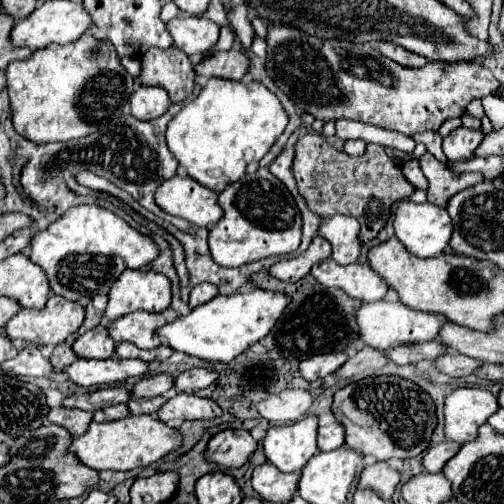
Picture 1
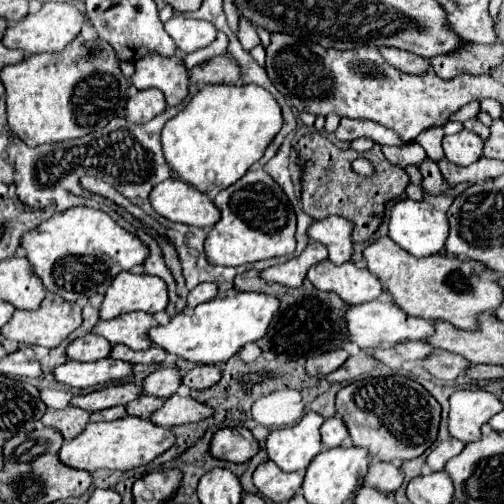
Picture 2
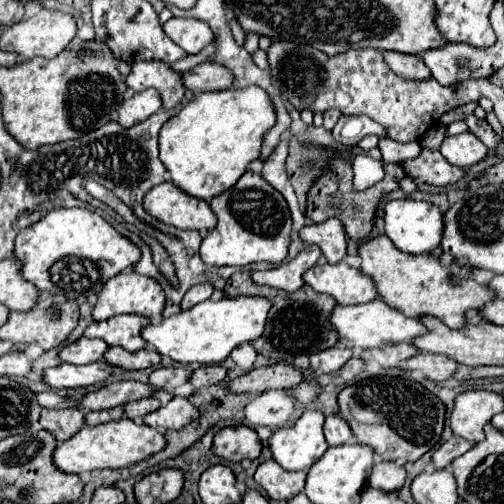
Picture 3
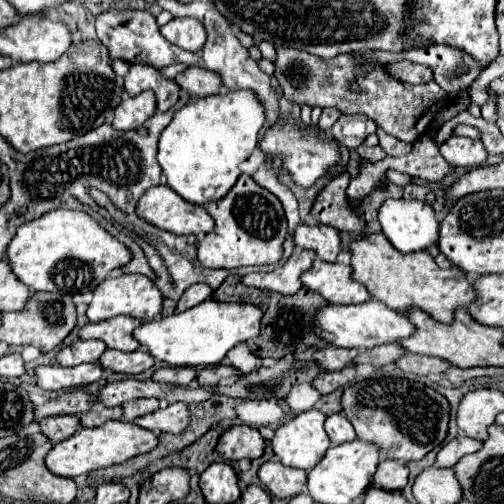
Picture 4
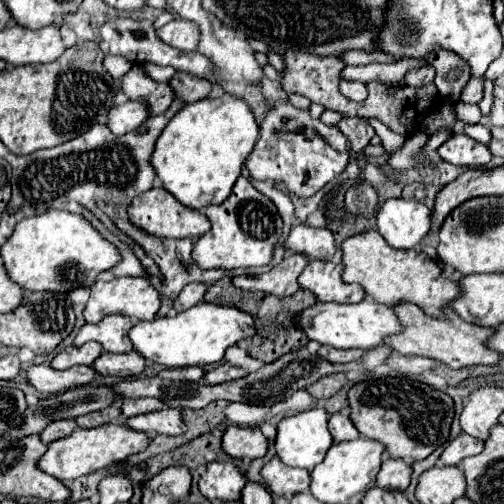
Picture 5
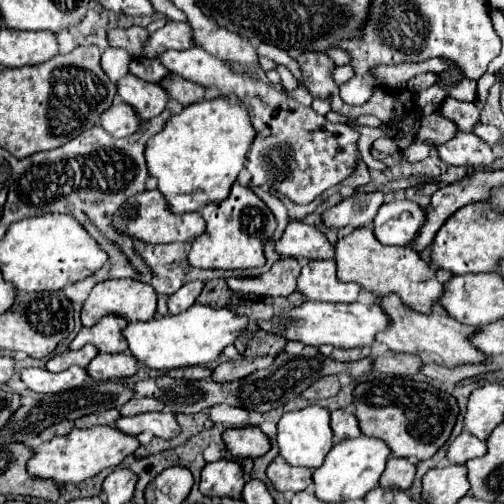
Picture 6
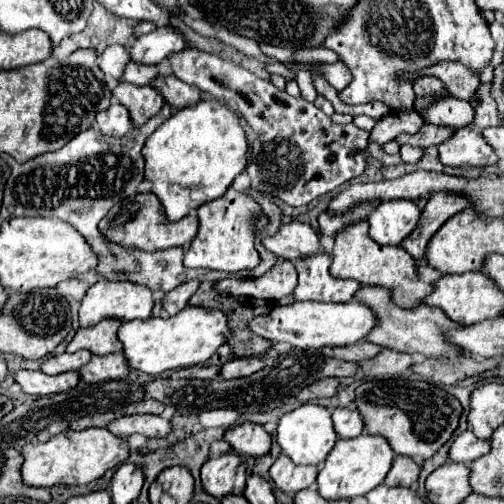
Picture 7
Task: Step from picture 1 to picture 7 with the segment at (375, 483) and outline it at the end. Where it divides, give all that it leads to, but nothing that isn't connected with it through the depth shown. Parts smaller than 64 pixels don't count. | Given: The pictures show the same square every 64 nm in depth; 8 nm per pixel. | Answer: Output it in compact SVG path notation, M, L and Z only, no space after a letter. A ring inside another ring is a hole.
M394 456L392 468L390 468L384 484L410 488L410 486L416 484L420 470L422 470L422 466L414 458L410 458L410 456Z

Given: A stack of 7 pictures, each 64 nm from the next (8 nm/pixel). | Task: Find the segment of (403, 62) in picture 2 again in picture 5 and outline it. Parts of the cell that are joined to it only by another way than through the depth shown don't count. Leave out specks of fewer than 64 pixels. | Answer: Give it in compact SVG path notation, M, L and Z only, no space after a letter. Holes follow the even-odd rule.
M426 66L426 68L412 70L410 74L406 74L406 84L408 84L408 86L414 86L414 88L426 86L426 84L434 82L435 73L435 69L432 68L432 66Z

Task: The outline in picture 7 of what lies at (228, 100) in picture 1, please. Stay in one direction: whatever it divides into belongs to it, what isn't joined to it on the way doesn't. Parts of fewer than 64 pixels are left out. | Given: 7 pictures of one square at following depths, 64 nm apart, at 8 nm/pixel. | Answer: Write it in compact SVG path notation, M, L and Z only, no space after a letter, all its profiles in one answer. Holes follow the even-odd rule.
M202 100L196 106L178 110L166 122L162 122L156 132L152 132L142 148L144 156L144 178L152 182L152 192L160 198L164 214L170 222L176 222L190 214L190 210L200 208L202 204L222 196L232 180L246 168L246 132L240 124L236 112L228 110L218 100Z

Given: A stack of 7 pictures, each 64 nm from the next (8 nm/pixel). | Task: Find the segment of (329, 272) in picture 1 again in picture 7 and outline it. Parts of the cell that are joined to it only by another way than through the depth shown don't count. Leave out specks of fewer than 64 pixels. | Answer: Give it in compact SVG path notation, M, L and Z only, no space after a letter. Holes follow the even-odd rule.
M328 254L304 256L294 266L298 272L298 286L292 292L294 300L316 300L316 302L350 302L360 284L356 280L332 278L328 268L332 258Z

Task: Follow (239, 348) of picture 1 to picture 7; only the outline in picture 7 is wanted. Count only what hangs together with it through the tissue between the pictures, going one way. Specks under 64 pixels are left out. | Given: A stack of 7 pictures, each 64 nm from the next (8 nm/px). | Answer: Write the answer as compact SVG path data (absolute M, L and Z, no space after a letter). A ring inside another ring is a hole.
M188 306L176 316L130 320L122 322L118 328L118 340L122 342L122 352L132 370L146 374L162 374L166 370L188 368L194 364L206 364L208 358L222 346L230 336L226 316L218 310Z

